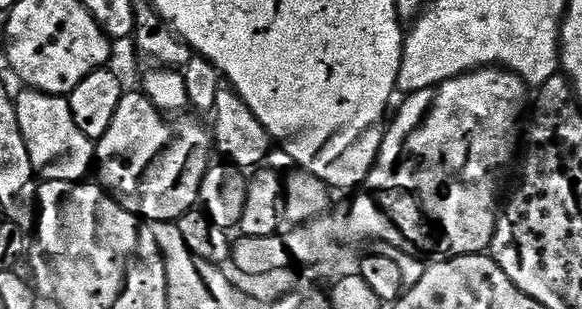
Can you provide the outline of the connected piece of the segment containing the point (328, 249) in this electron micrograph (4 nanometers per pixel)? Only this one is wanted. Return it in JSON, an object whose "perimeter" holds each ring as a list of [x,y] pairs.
{"perimeter":[[[491,67],[488,69],[476,69],[473,73],[465,73],[456,79],[448,79],[439,85],[428,87],[424,91],[416,91],[405,98],[406,101],[398,109],[398,114],[393,114],[392,120],[385,126],[382,146],[378,152],[376,163],[372,171],[368,174],[360,188],[353,194],[352,200],[345,207],[335,208],[321,217],[314,218],[313,221],[298,223],[293,226],[291,233],[276,232],[272,235],[260,235],[259,237],[239,236],[233,242],[230,251],[230,261],[246,277],[266,277],[269,273],[278,273],[281,269],[286,269],[295,261],[298,265],[322,265],[325,261],[330,261],[338,252],[342,245],[350,245],[353,241],[368,241],[368,243],[382,242],[398,248],[402,252],[411,253],[419,259],[445,259],[449,256],[463,257],[469,253],[485,254],[490,248],[494,232],[498,226],[500,216],[500,201],[498,205],[498,172],[502,165],[506,165],[514,157],[514,152],[518,149],[518,120],[522,117],[522,112],[526,109],[526,92],[528,86],[521,77],[518,77],[510,70],[501,67]]]}

